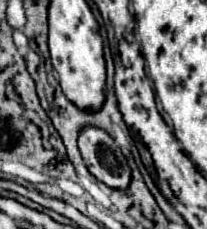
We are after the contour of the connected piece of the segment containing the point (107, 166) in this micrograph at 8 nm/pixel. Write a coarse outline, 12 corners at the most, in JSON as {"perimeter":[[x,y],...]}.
{"perimeter":[[88,126],[78,136],[86,168],[116,190],[130,166],[110,134]]}

